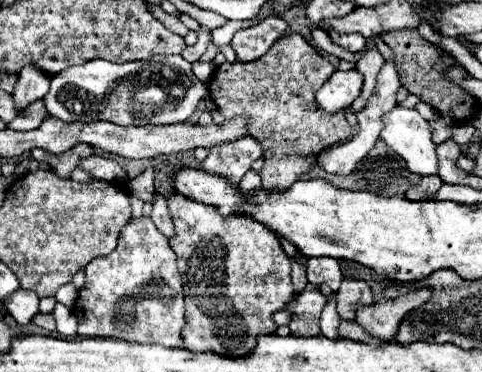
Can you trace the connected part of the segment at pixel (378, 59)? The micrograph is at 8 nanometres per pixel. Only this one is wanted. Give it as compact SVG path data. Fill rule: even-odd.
M367 49L363 55L359 55L359 61L357 61L355 69L359 69L359 73L363 73L365 81L363 81L361 95L351 105L353 111L363 111L369 97L375 93L375 79L377 79L377 73L379 73L381 65L383 65L383 55L377 49Z

